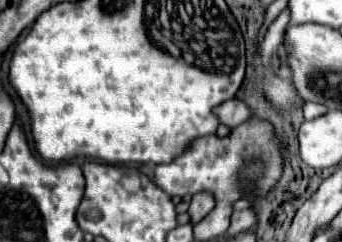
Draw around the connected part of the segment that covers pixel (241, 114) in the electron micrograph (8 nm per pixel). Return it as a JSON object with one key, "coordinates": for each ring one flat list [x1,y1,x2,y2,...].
{"coordinates":[[233,98,233,100,227,100,225,104,221,104,219,108,215,108,215,114,219,116,221,124,227,124,229,128,235,128,235,126,249,120,251,108,243,100]]}

